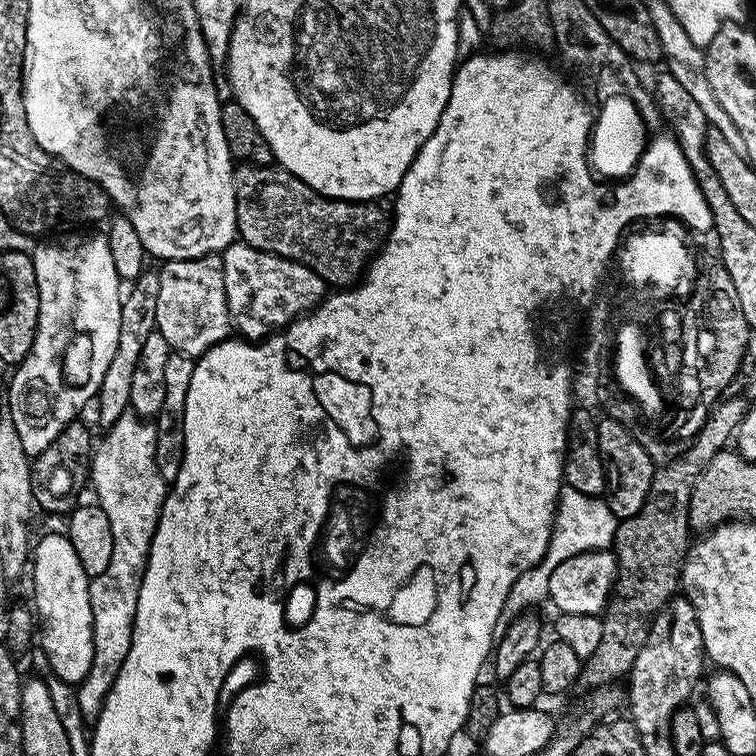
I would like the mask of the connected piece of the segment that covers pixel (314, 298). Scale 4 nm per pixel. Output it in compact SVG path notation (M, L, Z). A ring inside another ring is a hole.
M234 242L224 249L222 259L228 316L232 319L232 328L249 341L260 342L273 330L283 330L296 317L311 312L326 295L325 282L314 270L269 252L259 252L249 244ZM243 308L253 308L256 312L264 308L264 312L244 316Z

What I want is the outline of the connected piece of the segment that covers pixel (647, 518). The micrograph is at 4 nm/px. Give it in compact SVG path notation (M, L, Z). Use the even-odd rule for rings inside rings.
M736 396L722 401L712 413L709 411L688 449L669 465L657 467L642 510L617 523L614 541L616 585L612 588L608 607L602 616L602 642L598 642L594 654L583 661L579 683L581 689L607 688L615 685L615 680L623 681L634 666L634 658L638 658L638 653L646 646L653 618L660 613L664 604L677 595L680 569L684 567L684 558L690 547L688 507L692 487L708 463L729 447L745 411L746 404Z

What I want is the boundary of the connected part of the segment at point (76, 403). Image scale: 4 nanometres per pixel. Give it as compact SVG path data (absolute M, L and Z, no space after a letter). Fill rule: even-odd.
M64 234L61 240L52 240L49 244L40 244L36 248L36 252L31 253L34 262L34 270L38 278L38 326L36 327L36 337L34 338L34 346L30 350L30 354L15 369L16 372L12 376L12 385L8 388L8 408L12 421L14 422L14 430L18 430L18 439L22 441L22 450L26 450L29 458L35 458L41 452L46 451L50 446L50 442L54 442L54 438L58 438L58 434L65 426L81 415L80 411L90 402L97 399L97 392L102 386L103 375L106 374L110 360L114 357L114 352L118 347L119 336L119 318L120 305L122 301L122 281L118 273L115 272L113 255L110 254L110 246L108 245L107 235L100 236L72 236L76 234Z

